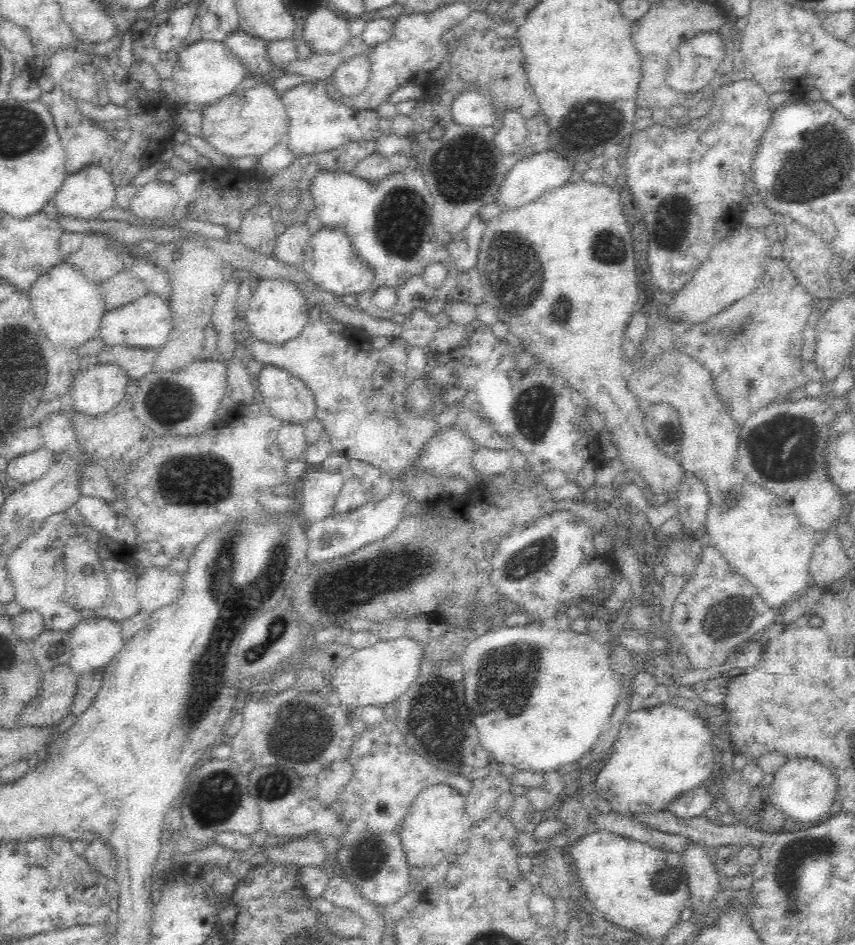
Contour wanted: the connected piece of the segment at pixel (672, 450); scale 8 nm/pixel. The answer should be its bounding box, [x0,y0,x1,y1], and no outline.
[643,401,681,457]

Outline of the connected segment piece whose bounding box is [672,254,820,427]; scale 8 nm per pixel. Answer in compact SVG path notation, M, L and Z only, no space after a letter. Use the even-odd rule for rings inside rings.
M774 254L764 272L760 286L752 294L726 306L724 310L720 310L720 314L714 314L704 322L700 320L698 324L692 321L689 326L673 330L672 334L675 345L680 350L691 354L696 360L703 362L704 366L708 366L708 370L712 370L712 376L716 378L718 394L728 406L730 416L739 427L760 408L796 398L809 383L803 369L807 355L803 355L800 348L809 348L809 341L804 334L809 330L812 319L819 309L818 301L798 284L794 275L784 266L784 261ZM774 344L780 346L778 352L774 350Z

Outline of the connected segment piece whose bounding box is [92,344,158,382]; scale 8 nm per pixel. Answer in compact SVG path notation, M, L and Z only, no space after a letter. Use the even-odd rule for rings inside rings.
M104 344L92 360L119 366L133 382L153 370L157 352L158 349L129 344Z

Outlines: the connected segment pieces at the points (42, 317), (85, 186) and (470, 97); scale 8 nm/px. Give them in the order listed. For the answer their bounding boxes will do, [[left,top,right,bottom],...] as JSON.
[[26,262,107,348],[51,163,117,219],[451,90,495,126]]

